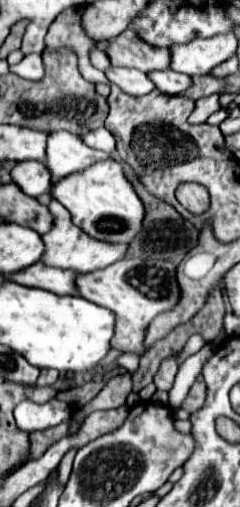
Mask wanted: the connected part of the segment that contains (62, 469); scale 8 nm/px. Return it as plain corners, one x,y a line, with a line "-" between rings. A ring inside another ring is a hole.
76,448
76,450
68,450
68,456
62,458
62,462
60,462
60,466
58,466
58,472
60,472
60,484
66,484
66,480
68,480
70,472
72,472
72,462
74,462
76,452
78,452
78,448

